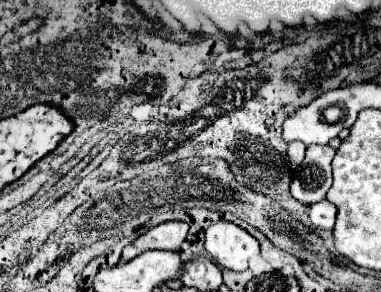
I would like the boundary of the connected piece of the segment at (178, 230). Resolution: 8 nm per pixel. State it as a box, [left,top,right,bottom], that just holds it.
[123,221,189,261]

